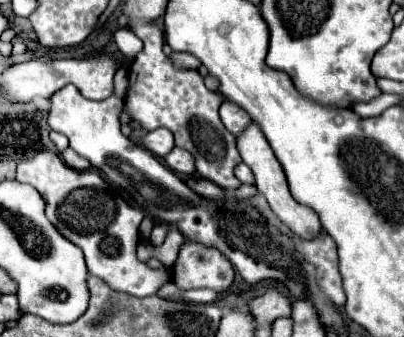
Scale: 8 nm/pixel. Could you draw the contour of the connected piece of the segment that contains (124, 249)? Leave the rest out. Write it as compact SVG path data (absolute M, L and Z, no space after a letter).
M41 151L17 165L17 181L33 185L43 195L49 221L83 249L89 273L103 279L111 289L142 298L155 295L169 281L169 269L161 266L154 270L135 255L143 211L129 205L97 171L75 171L57 153Z

